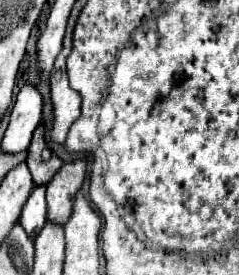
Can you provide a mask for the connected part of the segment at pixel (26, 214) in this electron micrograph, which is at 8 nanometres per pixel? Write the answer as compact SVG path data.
M33 187L23 211L21 211L21 225L25 227L27 235L35 239L41 227L47 221L47 203L45 203L45 187Z

